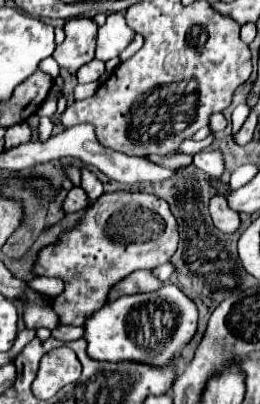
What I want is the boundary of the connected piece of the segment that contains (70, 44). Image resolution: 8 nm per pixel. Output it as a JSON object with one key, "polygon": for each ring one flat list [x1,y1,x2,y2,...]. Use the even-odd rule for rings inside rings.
{"polygon":[[74,17,64,23,64,31,66,39,52,57,60,67,76,74,82,65,94,59,98,23,92,17]]}

